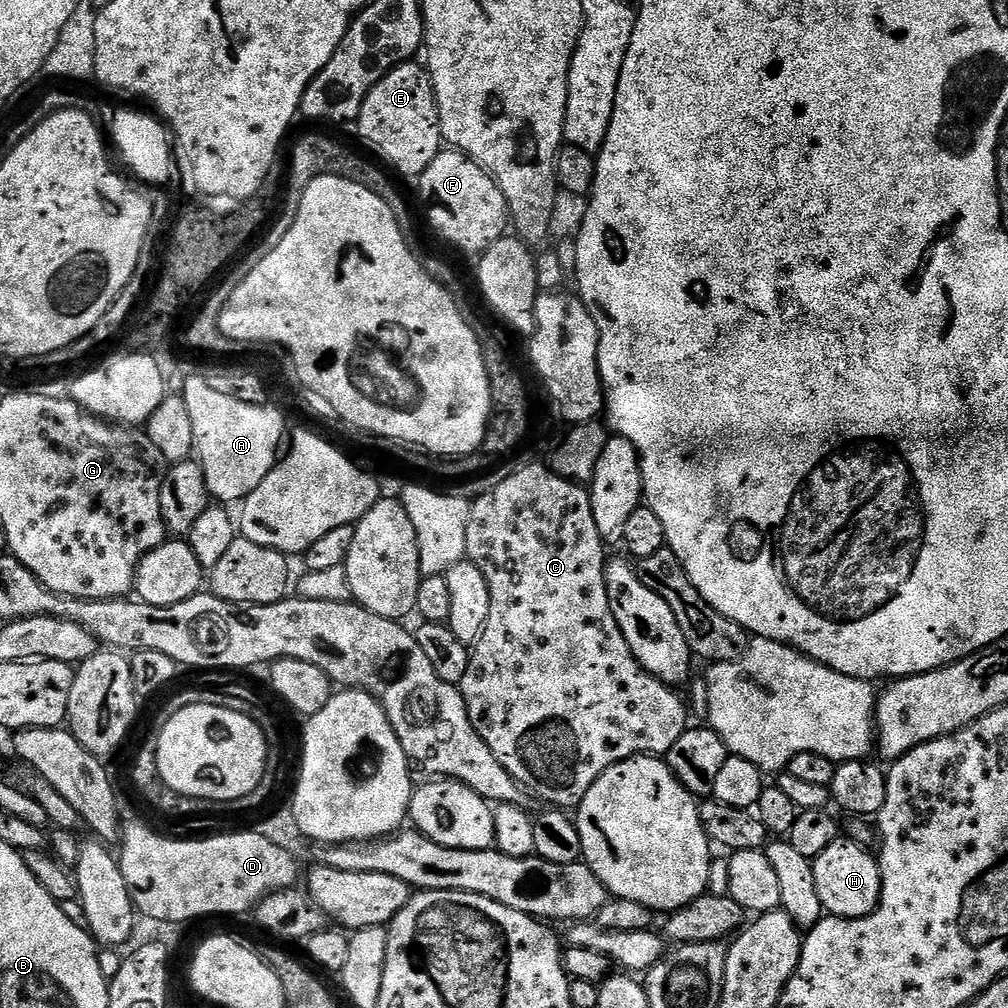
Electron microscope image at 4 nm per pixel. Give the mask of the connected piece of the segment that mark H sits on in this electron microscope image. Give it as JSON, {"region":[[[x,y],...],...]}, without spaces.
{"region":[[[841,838],[826,846],[812,861],[814,886],[818,886],[818,898],[822,898],[827,915],[857,920],[869,916],[880,905],[880,866],[877,857],[868,851],[851,838]]]}

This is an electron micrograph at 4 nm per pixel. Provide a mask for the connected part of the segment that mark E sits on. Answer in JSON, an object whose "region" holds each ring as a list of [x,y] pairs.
{"region":[[[416,62],[400,64],[383,76],[374,87],[368,91],[368,97],[364,99],[360,107],[360,136],[393,168],[404,176],[418,178],[434,162],[434,158],[442,151],[442,137],[440,134],[440,115],[436,105],[436,95],[432,89],[432,80],[427,71],[420,68]]]}

